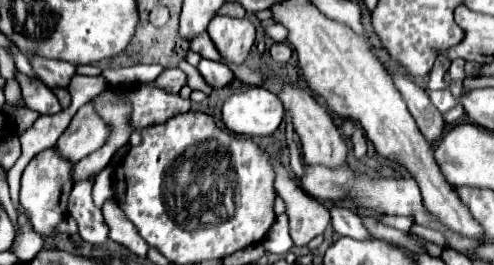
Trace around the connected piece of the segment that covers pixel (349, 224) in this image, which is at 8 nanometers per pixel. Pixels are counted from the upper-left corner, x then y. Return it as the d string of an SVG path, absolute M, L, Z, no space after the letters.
M332 206L330 214L332 214L332 226L340 236L348 236L348 238L354 238L354 240L376 240L368 232L368 228L362 224L360 216L350 212L348 208Z

